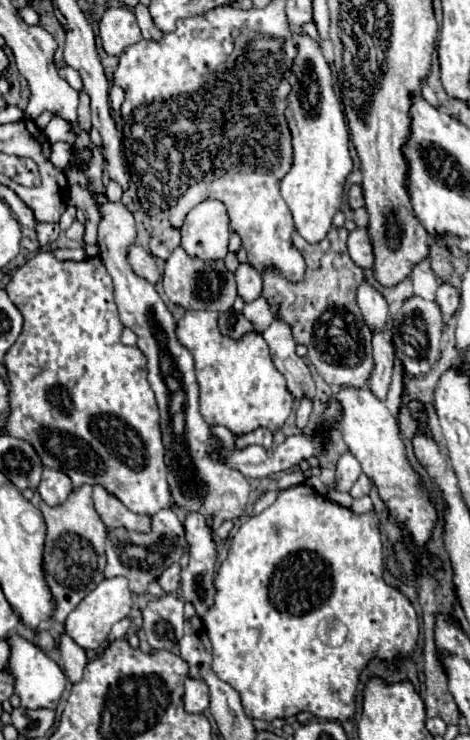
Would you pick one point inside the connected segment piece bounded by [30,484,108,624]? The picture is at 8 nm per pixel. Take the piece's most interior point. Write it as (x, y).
(74, 559)

